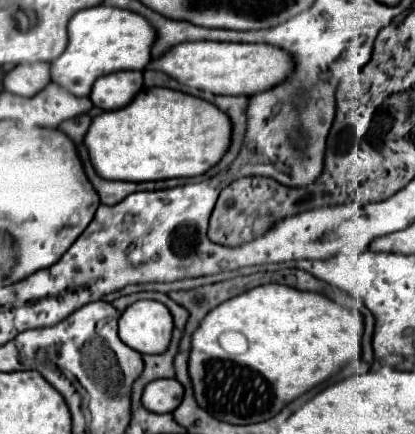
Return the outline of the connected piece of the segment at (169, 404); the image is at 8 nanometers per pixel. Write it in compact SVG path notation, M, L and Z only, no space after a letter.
M157 379L143 391L143 407L149 411L165 413L175 411L183 399L183 385L177 379Z

